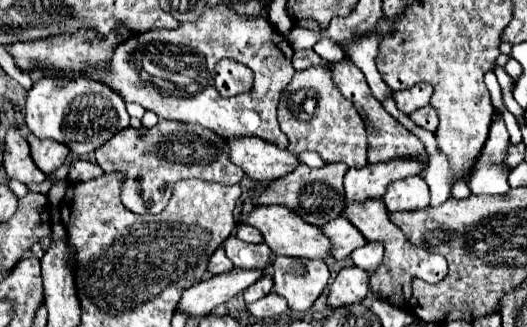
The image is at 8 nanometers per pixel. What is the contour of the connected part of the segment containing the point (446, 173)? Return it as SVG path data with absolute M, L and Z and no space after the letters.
M399 114L399 120L403 122L403 126L407 130L411 130L427 148L427 154L429 154L429 164L427 164L427 170L425 170L425 182L431 190L431 206L439 206L443 204L447 198L449 198L449 190L451 190L451 184L455 182L455 172L447 160L447 156L437 148L437 142L435 142L435 136L419 126L415 126L409 116L405 114Z

